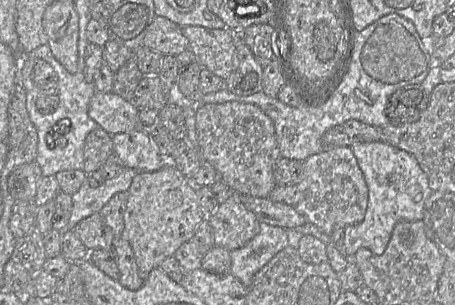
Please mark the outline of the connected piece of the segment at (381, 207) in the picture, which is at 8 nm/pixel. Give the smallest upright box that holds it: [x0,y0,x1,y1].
[343,141,433,258]

